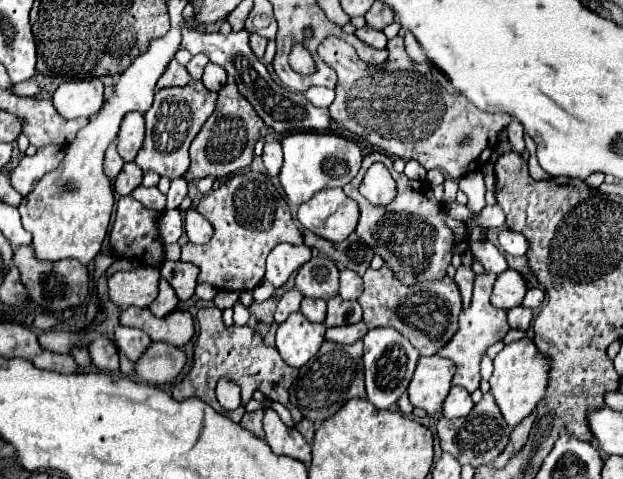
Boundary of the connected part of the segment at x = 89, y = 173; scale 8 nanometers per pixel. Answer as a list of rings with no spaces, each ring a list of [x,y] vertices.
[[[173,27],[163,37],[151,39],[149,49],[119,75],[119,81],[113,85],[113,93],[105,99],[101,111],[65,147],[63,163],[55,171],[43,175],[43,179],[35,185],[31,195],[23,197],[17,209],[21,213],[23,227],[33,235],[35,255],[41,261],[77,259],[79,263],[87,265],[101,251],[115,201],[111,181],[103,171],[105,151],[109,143],[117,139],[125,113],[145,113],[151,107],[155,85],[167,69],[167,63],[175,57],[175,53],[181,47],[181,29],[183,27]]]

